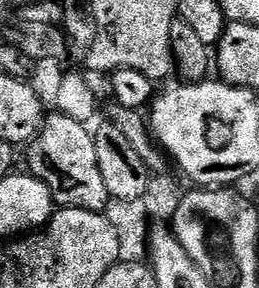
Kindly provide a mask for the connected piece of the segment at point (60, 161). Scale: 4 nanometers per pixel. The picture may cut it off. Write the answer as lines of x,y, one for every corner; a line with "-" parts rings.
51,111
45,117
38,135
30,141
29,175
34,176
52,194
55,205
63,208
83,208
89,212
107,211
106,204
111,203
104,178
100,178
100,166
96,158
96,146
91,129
83,121
68,118
60,111

